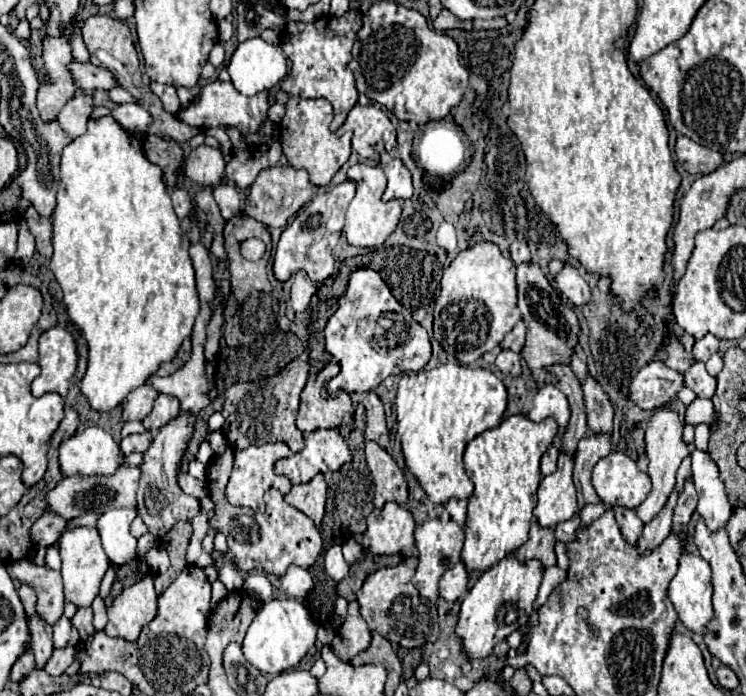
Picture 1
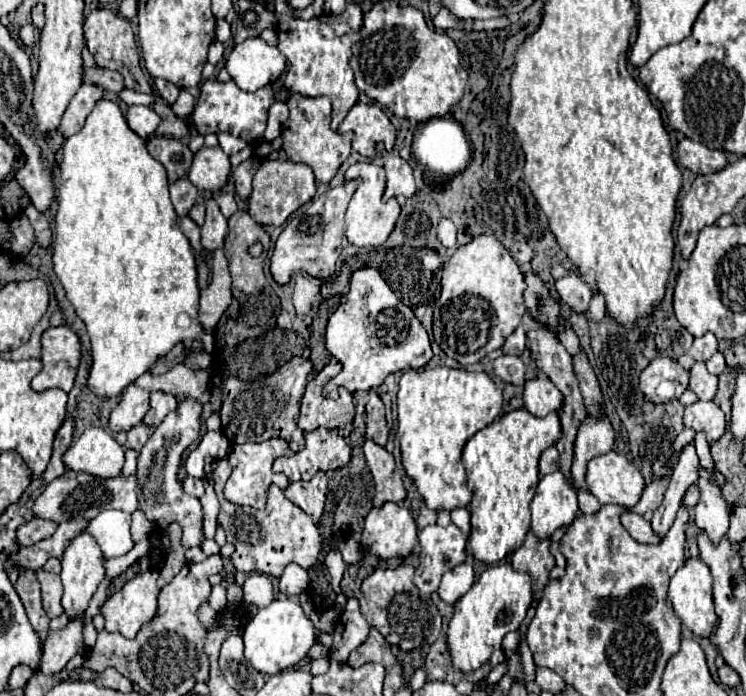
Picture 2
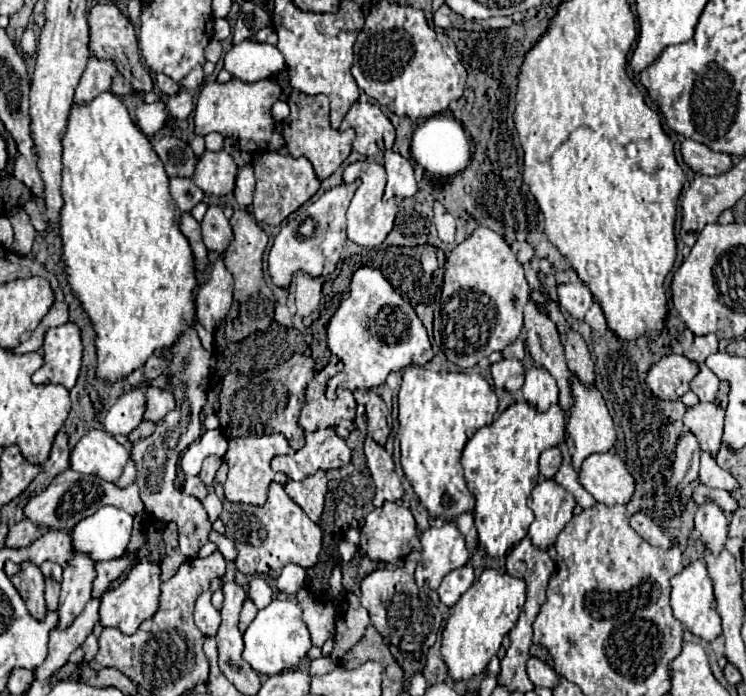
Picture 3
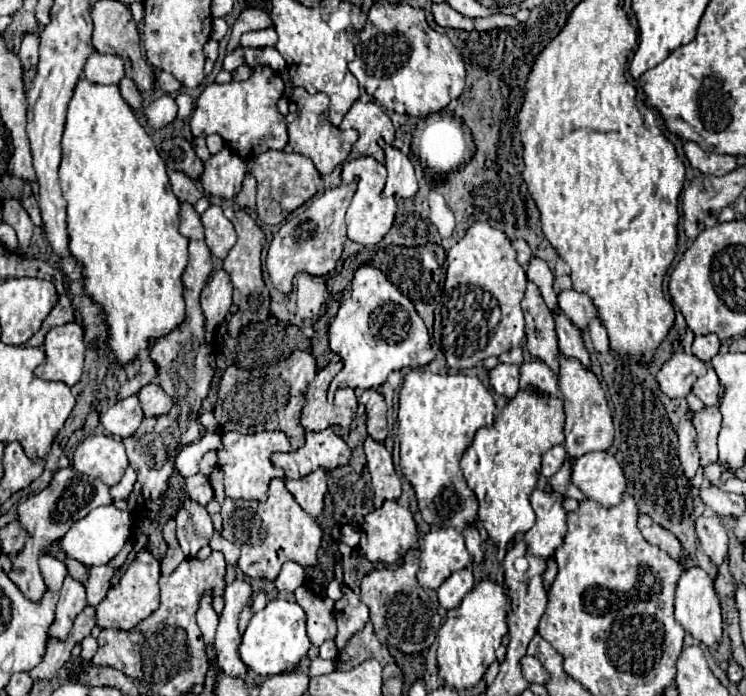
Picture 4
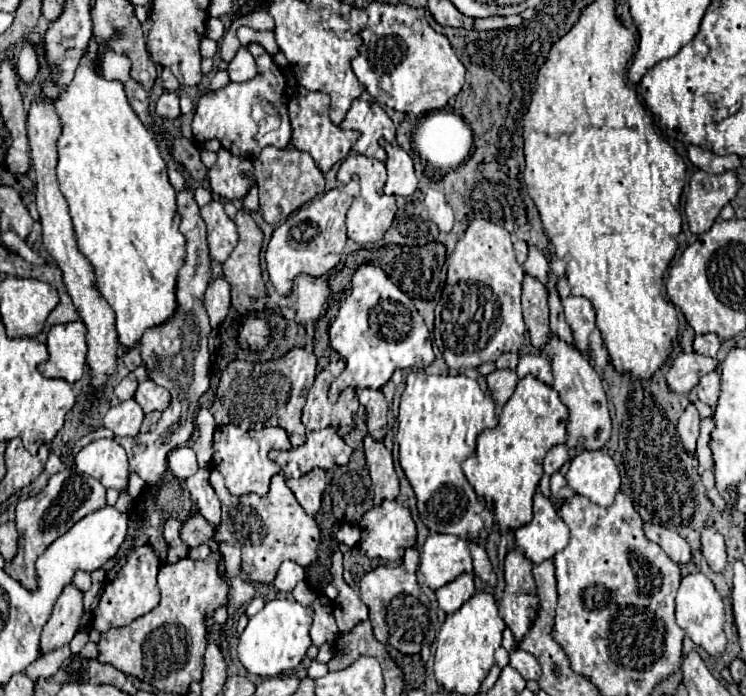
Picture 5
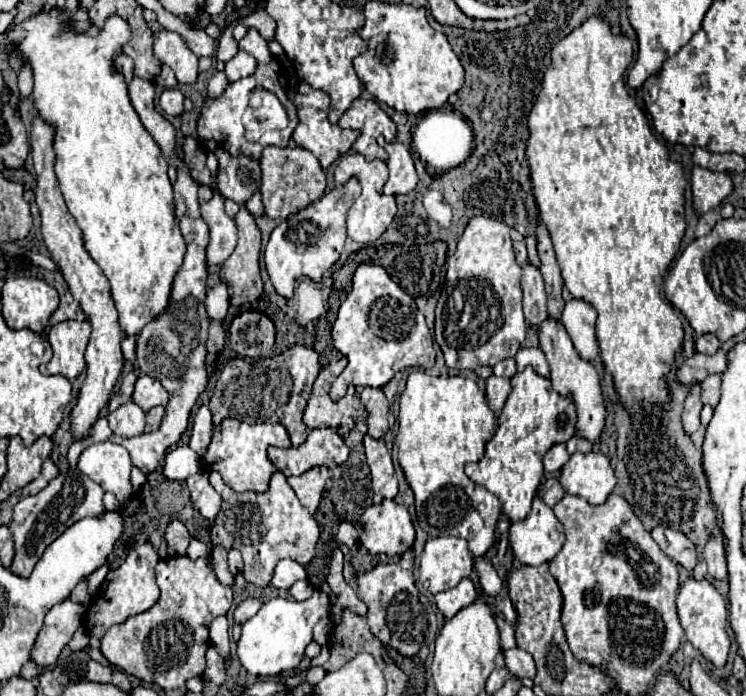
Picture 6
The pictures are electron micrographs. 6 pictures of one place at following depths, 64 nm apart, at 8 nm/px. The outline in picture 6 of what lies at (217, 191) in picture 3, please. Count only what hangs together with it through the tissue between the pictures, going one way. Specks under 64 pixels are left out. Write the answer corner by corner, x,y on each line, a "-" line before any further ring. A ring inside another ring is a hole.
220,146
214,154
218,156
216,190
236,204
244,204
258,190
260,164
248,156
232,156

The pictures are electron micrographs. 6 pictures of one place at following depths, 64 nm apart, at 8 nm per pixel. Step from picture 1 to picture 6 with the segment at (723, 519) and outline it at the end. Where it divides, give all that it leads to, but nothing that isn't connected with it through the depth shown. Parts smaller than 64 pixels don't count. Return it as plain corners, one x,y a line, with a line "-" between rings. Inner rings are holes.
716,536
708,538
708,544
704,548
704,560
708,564
708,574
712,578
726,578
728,570
726,570
726,556
724,556
724,542

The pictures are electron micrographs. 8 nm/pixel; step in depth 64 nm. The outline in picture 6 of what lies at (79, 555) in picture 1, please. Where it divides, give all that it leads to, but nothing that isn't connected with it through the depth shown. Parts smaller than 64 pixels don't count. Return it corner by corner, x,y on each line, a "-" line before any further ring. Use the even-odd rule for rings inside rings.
66,598
60,604
56,604
44,620
44,626
38,634
38,640
32,650
32,660
46,668
56,662
60,650
70,642
74,632
82,626
86,610
82,604

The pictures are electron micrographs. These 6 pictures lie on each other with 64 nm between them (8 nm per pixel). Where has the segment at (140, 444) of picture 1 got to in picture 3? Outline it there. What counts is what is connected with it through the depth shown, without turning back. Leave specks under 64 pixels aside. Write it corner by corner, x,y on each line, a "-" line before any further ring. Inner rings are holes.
144,420
144,422
140,422
140,426
128,436
128,440
130,440
130,442
136,442
136,440
140,440
140,438
148,438
148,436
154,432
154,428
156,428
156,426
154,426
152,422
146,422
146,420

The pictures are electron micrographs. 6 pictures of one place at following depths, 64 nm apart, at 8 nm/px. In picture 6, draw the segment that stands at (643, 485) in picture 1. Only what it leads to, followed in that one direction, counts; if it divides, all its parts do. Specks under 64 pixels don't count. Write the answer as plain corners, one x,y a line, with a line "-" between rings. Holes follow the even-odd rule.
576,452
564,464
560,482
568,494
582,496
590,504
604,504
618,480
608,456
600,452

